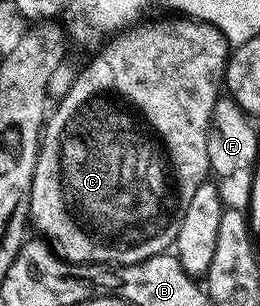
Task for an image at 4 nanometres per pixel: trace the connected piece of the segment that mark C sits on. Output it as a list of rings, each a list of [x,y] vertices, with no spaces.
[[[166,17],[163,23],[152,23],[148,27],[143,25],[135,26],[125,33],[119,34],[111,38],[109,42],[101,48],[102,52],[79,73],[74,79],[74,84],[66,91],[66,96],[58,103],[58,108],[53,108],[52,115],[62,122],[62,132],[58,135],[58,163],[62,166],[62,187],[66,190],[66,203],[70,207],[38,207],[38,205],[31,206],[29,222],[32,224],[39,236],[52,248],[55,255],[59,259],[68,263],[105,263],[107,265],[117,265],[120,263],[139,263],[153,255],[163,254],[167,249],[175,246],[178,234],[180,233],[180,225],[184,221],[184,213],[188,209],[188,205],[192,202],[192,197],[196,193],[196,189],[200,189],[200,185],[207,182],[208,176],[211,174],[210,162],[208,161],[208,133],[210,132],[210,118],[212,117],[212,109],[216,105],[216,101],[220,97],[220,88],[224,83],[224,76],[226,73],[226,62],[229,61],[232,54],[231,44],[227,43],[224,33],[220,33],[220,29],[216,29],[207,23],[201,23],[199,19],[192,19],[189,17]]]

